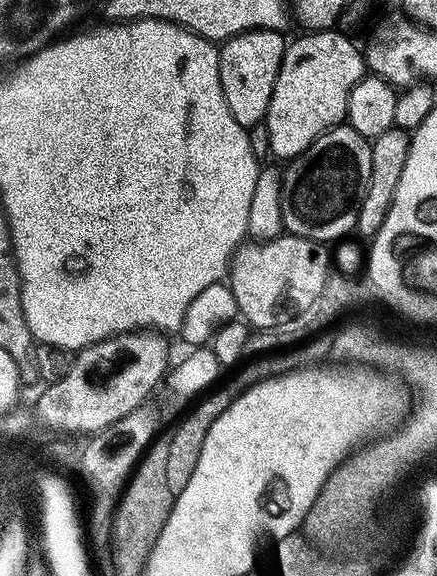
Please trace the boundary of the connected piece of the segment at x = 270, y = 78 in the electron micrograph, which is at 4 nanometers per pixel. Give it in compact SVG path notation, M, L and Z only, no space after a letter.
M250 29L236 37L222 42L219 50L219 74L221 75L221 91L225 95L225 103L229 103L229 111L233 111L233 119L241 123L246 130L254 125L264 124L269 111L269 99L273 99L273 87L277 83L277 71L281 67L285 48L284 34L273 29Z

